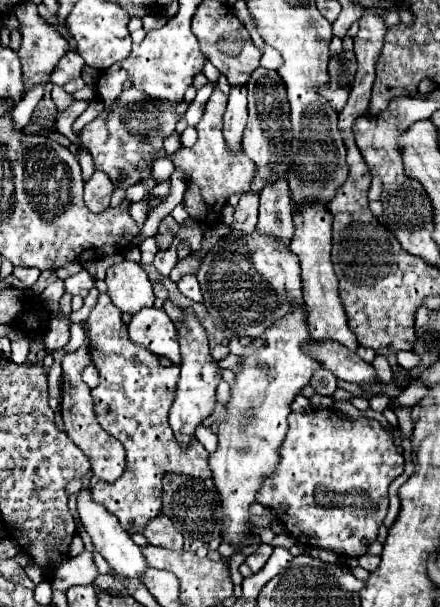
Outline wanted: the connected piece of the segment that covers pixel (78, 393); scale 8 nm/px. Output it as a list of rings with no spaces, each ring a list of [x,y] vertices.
[[[81,346],[79,350],[75,350],[73,354],[67,354],[61,362],[63,366],[63,384],[61,384],[61,416],[63,416],[63,424],[65,430],[69,434],[69,438],[77,444],[77,448],[81,448],[81,452],[87,456],[93,474],[99,480],[105,482],[115,482],[123,470],[125,470],[125,448],[123,444],[109,436],[99,422],[95,420],[95,412],[93,412],[93,398],[91,398],[91,390],[87,388],[87,384],[83,384],[81,380],[81,372],[85,366],[91,364],[91,354],[87,346]]]

